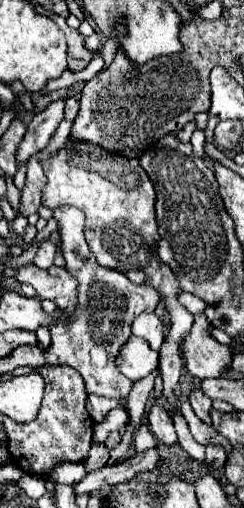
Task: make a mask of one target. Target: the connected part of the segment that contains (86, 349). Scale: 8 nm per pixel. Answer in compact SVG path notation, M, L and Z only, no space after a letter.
M61 207L53 211L55 221L59 223L61 251L65 257L65 269L79 281L79 303L75 313L65 321L57 319L57 325L51 329L51 347L45 353L49 365L69 365L85 379L85 391L89 395L99 395L107 399L129 399L133 381L125 379L117 371L115 359L119 347L127 343L131 335L131 323L137 315L155 311L159 303L159 293L153 287L133 285L119 271L101 267L93 261L93 253L87 247L83 237L85 215L77 207Z

